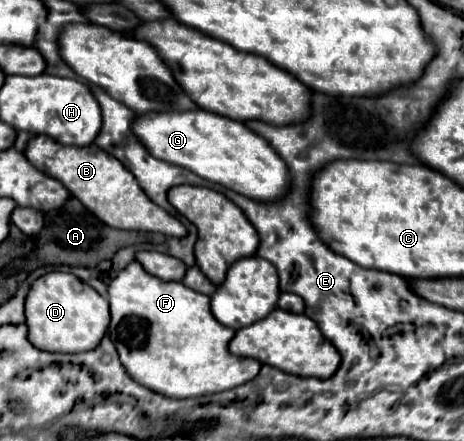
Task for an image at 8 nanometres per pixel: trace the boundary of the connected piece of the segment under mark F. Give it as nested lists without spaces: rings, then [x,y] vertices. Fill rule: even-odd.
[[[131,261],[109,285],[111,339],[119,351],[125,371],[141,385],[175,399],[221,393],[251,381],[261,363],[235,357],[227,345],[235,331],[221,325],[211,309],[209,297],[179,281],[161,281]]]

